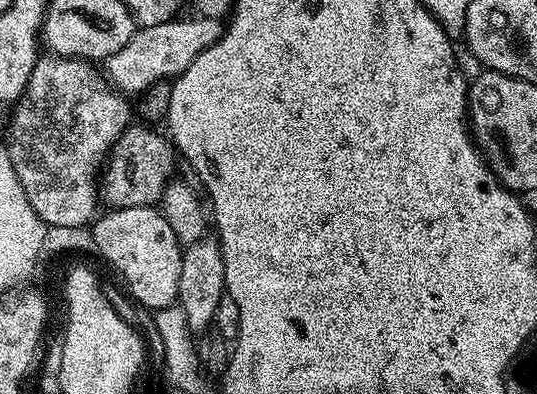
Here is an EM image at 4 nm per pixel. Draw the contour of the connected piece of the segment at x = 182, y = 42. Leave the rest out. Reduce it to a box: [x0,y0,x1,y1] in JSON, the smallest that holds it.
[106,16,225,95]

